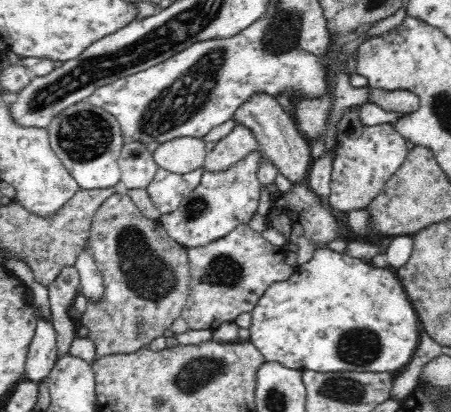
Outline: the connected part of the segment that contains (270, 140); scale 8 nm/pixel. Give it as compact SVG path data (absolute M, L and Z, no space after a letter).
M265 93L253 95L247 102L239 106L235 113L239 123L249 127L263 150L263 156L268 158L290 182L306 180L307 170L313 160L308 140L299 132L296 121L291 118L277 98Z

